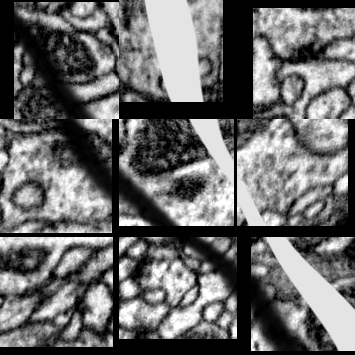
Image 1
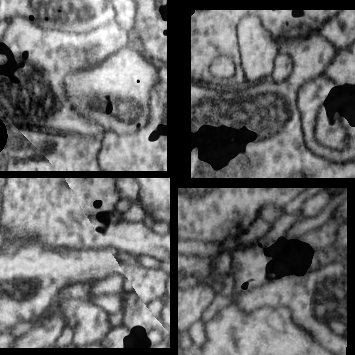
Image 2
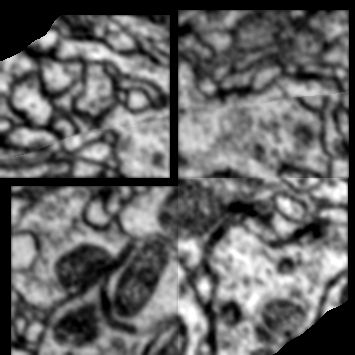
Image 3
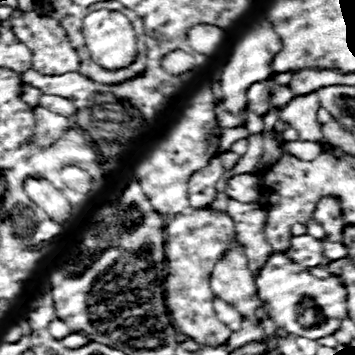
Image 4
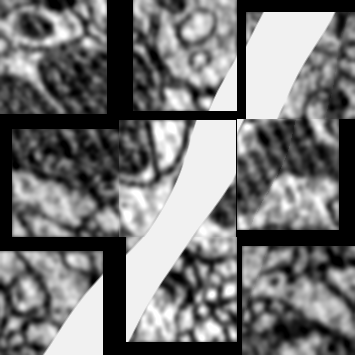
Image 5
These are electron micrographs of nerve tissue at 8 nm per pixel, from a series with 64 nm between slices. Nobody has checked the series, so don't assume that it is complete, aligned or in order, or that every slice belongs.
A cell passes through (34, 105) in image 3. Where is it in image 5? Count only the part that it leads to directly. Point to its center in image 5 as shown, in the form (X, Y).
(27, 293)

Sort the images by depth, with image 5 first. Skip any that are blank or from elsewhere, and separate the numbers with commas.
5, 4, 2, 1, 3

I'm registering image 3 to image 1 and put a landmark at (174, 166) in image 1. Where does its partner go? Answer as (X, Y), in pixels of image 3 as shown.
(182, 180)

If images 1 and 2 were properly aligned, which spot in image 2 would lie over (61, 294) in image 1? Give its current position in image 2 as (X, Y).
(59, 321)

